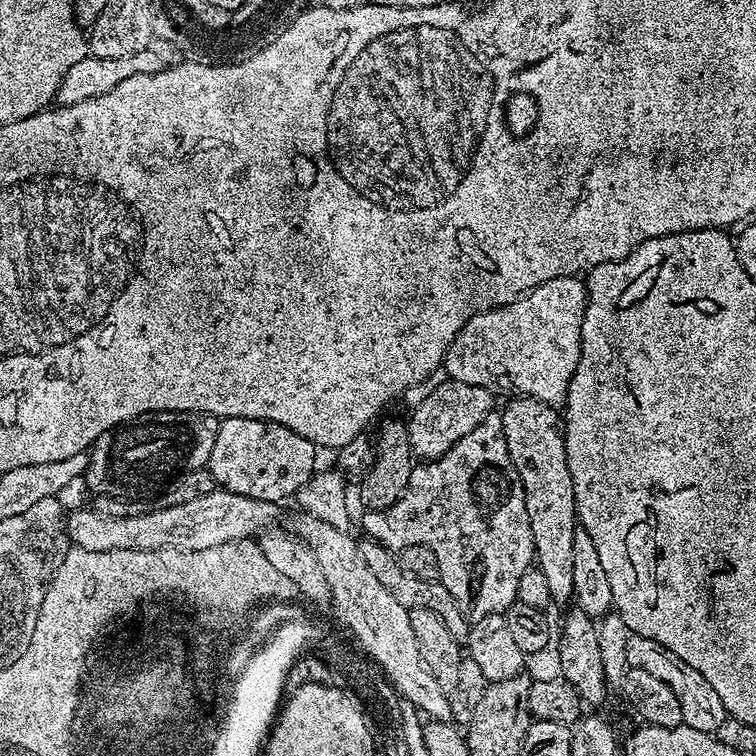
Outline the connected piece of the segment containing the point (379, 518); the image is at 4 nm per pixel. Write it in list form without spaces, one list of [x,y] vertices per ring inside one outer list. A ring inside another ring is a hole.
[[[499,414],[486,417],[482,426],[474,426],[474,430],[470,430],[470,434],[466,434],[466,438],[454,442],[454,446],[450,446],[450,450],[446,450],[446,454],[442,454],[437,460],[417,463],[410,474],[408,489],[398,498],[396,504],[384,511],[369,511],[364,517],[366,517],[364,528],[368,531],[365,533],[372,538],[381,535],[380,528],[409,528],[412,531],[413,542],[432,551],[432,556],[436,559],[437,574],[435,573],[435,575],[438,577],[438,583],[446,586],[446,590],[450,590],[450,598],[454,598],[458,610],[462,610],[464,619],[469,622],[477,622],[488,616],[507,613],[508,609],[517,603],[518,584],[522,582],[522,576],[528,572],[529,568],[533,567],[536,558],[534,534],[530,534],[530,514],[526,514],[526,494],[522,490],[522,478],[518,478],[518,470],[514,466],[514,462],[510,462],[510,450],[506,446],[506,430],[502,426],[502,418]],[[476,452],[480,452],[480,460],[472,460],[475,458]]]

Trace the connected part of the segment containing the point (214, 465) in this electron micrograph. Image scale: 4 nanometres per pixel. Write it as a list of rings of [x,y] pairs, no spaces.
[[[225,416],[220,420],[207,470],[225,492],[279,504],[287,496],[295,497],[314,475],[318,468],[316,455],[315,444],[302,438],[302,434],[286,430],[286,426],[269,420]]]

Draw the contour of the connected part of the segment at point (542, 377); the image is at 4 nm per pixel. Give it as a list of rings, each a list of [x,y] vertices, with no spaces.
[[[580,276],[554,278],[506,306],[480,312],[470,318],[470,322],[466,322],[462,330],[458,330],[450,350],[444,355],[443,371],[448,371],[446,376],[449,380],[482,386],[497,397],[529,396],[553,406],[563,405],[567,401],[568,387],[574,378],[574,372],[578,370],[582,320],[587,305],[588,289]]]

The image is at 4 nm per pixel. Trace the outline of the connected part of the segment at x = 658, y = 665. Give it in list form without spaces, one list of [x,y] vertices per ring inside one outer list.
[[[629,635],[626,642],[626,658],[629,668],[646,670],[653,678],[658,678],[666,686],[670,686],[670,690],[674,692],[674,698],[678,698],[678,706],[682,706],[682,718],[686,726],[716,734],[719,733],[722,722],[729,719],[724,700],[718,698],[714,686],[710,686],[710,682],[706,682],[706,678],[702,678],[702,674],[698,674],[694,666],[686,666],[686,662],[682,662],[678,654],[666,650],[666,646],[658,646],[658,642],[650,638]]]

